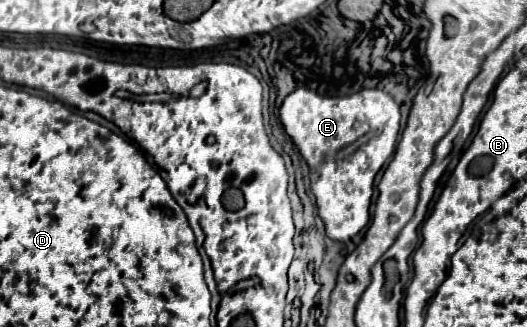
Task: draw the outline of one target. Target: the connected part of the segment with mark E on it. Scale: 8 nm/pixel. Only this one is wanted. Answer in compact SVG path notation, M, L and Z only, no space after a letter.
M300 87L284 99L284 103L280 107L280 121L284 125L284 131L290 135L290 139L294 141L300 155L306 159L306 163L310 167L310 189L316 197L318 215L324 221L326 235L330 235L336 241L350 241L360 229L364 229L368 225L370 199L374 193L374 177L382 169L382 165L392 157L392 153L396 149L401 129L401 112L398 103L382 89L362 89L354 95L333 95L332 97L331 95L318 95L316 91Z

